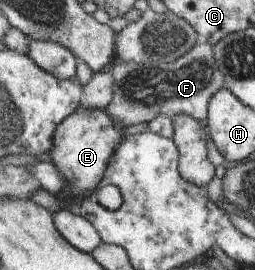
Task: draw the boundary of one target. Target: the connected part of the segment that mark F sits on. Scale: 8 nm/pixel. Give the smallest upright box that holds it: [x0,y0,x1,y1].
[106,42,225,127]

